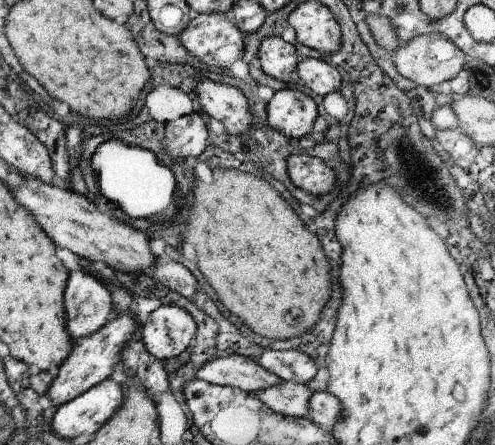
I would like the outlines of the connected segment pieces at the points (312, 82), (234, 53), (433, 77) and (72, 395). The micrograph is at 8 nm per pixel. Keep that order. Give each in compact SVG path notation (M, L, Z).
M319 58L299 60L295 72L299 76L299 84L307 86L309 90L313 90L319 96L325 96L325 94L339 90L341 78L337 74L337 68L329 66L327 62L319 60Z
M193 14L179 38L185 50L205 66L229 68L245 52L243 32L235 28L229 14Z
M435 32L435 34L423 34L423 36L415 36L411 38L409 42L401 44L397 50L395 50L395 56L393 56L393 64L397 68L397 72L415 82L417 86L425 86L425 88L431 88L433 84L441 84L443 80L453 80L465 66L465 60L467 56L449 40L445 38L443 34Z
M121 314L121 316L113 316L107 322L107 326L97 330L93 336L79 338L75 342L73 352L67 356L67 360L63 364L59 364L59 374L53 378L53 382L49 384L49 388L45 392L45 396L51 402L51 408L55 410L67 402L73 402L75 398L79 398L81 394L85 394L93 386L105 382L113 372L113 364L121 362L121 358L119 358L121 348L139 330L139 326L141 324L137 324L137 318L131 318L129 314Z

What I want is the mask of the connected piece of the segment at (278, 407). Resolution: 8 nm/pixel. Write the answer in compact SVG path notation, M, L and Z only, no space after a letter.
M283 382L273 388L261 390L253 396L259 398L263 404L267 404L269 410L273 410L285 418L307 418L309 420L311 394L313 392L309 392L307 386L303 386L303 384Z

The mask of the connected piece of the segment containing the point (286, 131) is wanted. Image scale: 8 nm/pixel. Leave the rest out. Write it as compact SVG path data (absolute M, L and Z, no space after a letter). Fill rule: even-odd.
M293 86L273 92L265 110L267 124L291 140L301 140L309 134L317 116L315 102Z

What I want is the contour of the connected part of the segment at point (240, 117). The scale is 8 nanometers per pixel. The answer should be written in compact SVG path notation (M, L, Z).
M207 78L193 80L199 106L205 114L209 114L209 118L219 120L225 130L235 136L249 130L251 114L247 112L247 98L241 90L223 82L211 82Z

